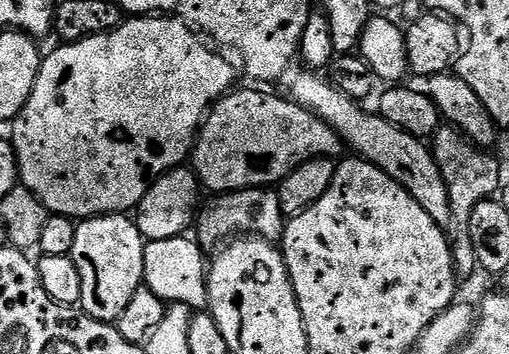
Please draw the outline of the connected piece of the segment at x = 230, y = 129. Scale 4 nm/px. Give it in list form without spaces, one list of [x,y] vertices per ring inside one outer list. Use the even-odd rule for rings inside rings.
[[[238,89],[215,102],[197,134],[193,146],[193,169],[204,190],[212,189],[210,192],[218,195],[232,193],[235,189],[275,187],[312,157],[338,158],[341,146],[339,134],[304,105],[298,105],[286,96],[274,97],[271,93],[258,93],[255,89]]]

